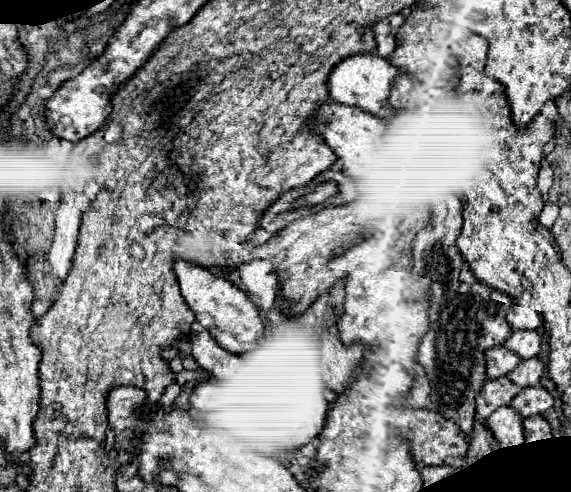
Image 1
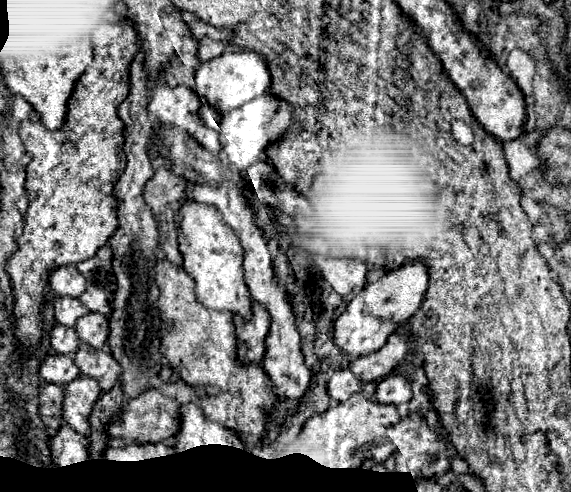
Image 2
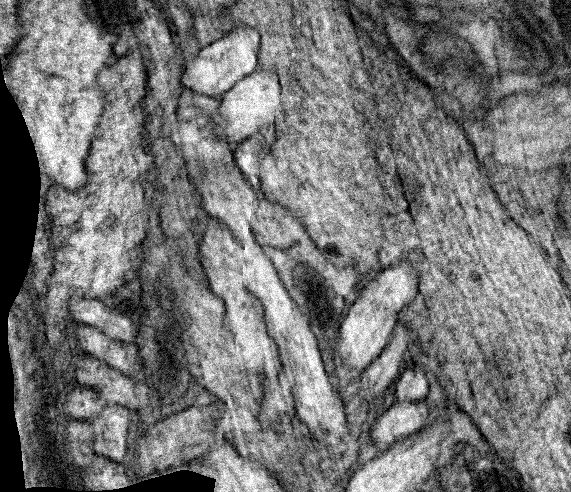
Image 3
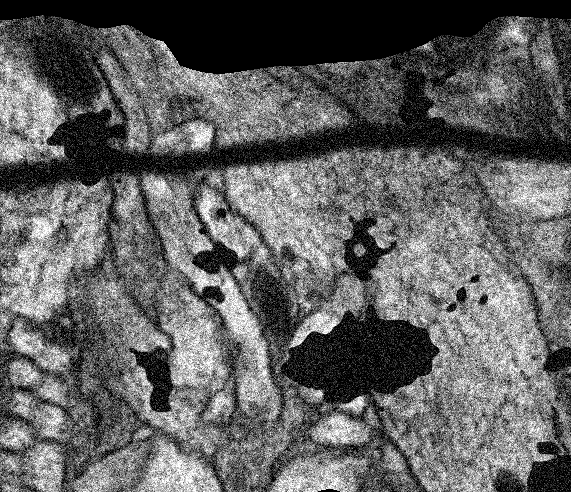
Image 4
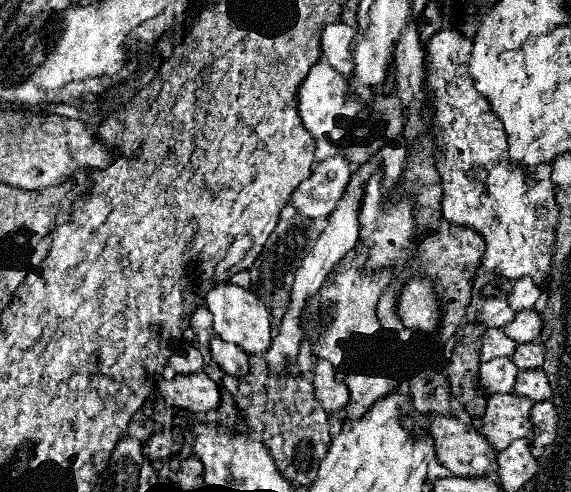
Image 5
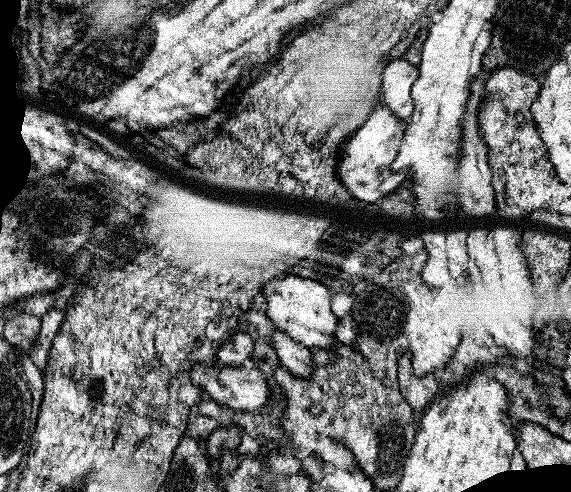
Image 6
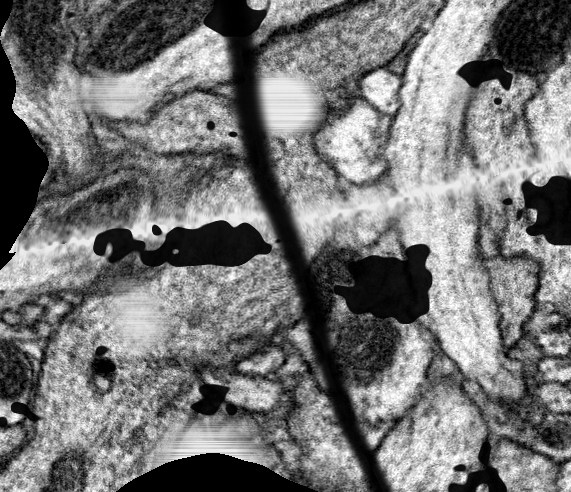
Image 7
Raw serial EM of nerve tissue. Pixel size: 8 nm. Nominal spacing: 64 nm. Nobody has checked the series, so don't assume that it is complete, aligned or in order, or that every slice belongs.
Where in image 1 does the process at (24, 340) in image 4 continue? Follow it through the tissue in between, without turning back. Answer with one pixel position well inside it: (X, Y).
(522, 315)

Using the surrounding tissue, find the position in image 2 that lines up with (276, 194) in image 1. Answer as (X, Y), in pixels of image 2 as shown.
(307, 186)

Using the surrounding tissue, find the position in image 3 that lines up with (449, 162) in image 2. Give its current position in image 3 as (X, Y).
(423, 159)

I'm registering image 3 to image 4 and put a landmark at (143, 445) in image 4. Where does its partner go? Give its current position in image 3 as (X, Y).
(205, 410)

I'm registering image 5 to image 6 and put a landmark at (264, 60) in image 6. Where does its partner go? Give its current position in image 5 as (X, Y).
(181, 38)

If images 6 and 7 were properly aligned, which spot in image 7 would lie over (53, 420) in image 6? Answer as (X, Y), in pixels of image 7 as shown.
(56, 383)

